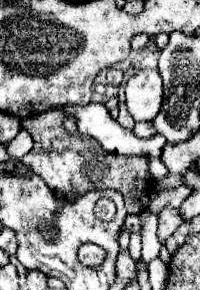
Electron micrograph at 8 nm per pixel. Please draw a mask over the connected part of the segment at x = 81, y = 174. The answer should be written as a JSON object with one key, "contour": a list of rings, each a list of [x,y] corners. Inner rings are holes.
{"contour":[[[48,109],[40,115],[34,115],[32,119],[20,121],[22,129],[26,129],[34,139],[34,147],[22,159],[22,163],[30,167],[36,175],[40,175],[52,191],[68,197],[68,201],[74,201],[76,197],[84,195],[90,189],[114,187],[122,195],[126,195],[128,215],[146,209],[148,195],[154,191],[152,177],[148,173],[148,159],[132,157],[122,167],[96,167],[96,151],[100,149],[96,139],[84,137],[80,133],[68,133],[62,125],[62,119],[64,119],[62,109]]]}

